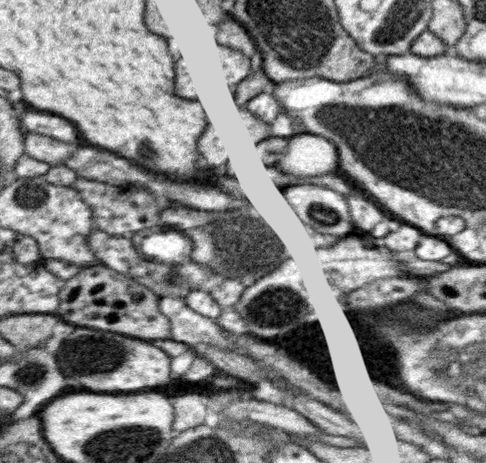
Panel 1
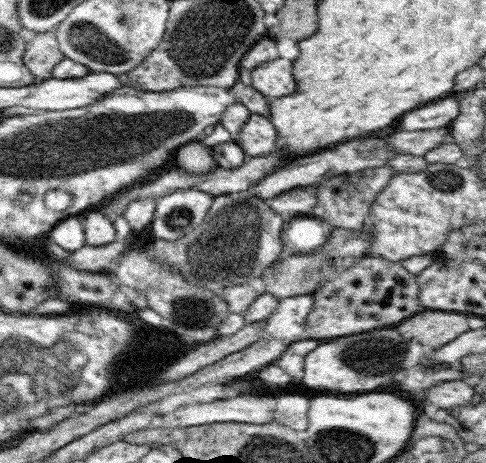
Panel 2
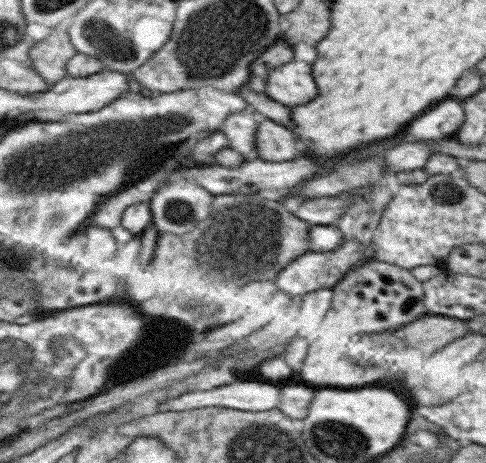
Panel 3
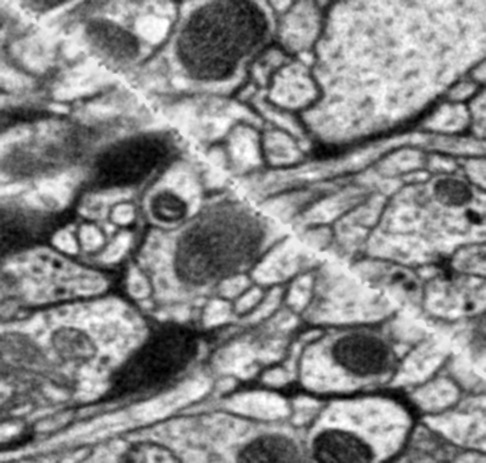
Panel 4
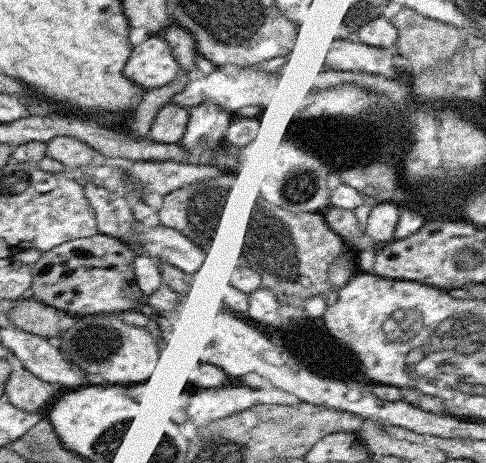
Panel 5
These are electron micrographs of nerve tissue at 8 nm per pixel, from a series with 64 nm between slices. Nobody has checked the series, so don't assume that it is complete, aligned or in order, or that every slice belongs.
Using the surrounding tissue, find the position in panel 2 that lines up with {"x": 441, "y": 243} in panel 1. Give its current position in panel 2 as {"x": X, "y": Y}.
{"x": 61, "y": 226}

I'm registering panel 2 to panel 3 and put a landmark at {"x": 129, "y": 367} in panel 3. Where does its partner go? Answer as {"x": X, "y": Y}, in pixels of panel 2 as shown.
{"x": 137, "y": 375}

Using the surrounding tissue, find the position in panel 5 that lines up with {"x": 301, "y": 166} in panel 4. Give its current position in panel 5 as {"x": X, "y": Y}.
{"x": 155, "y": 141}

